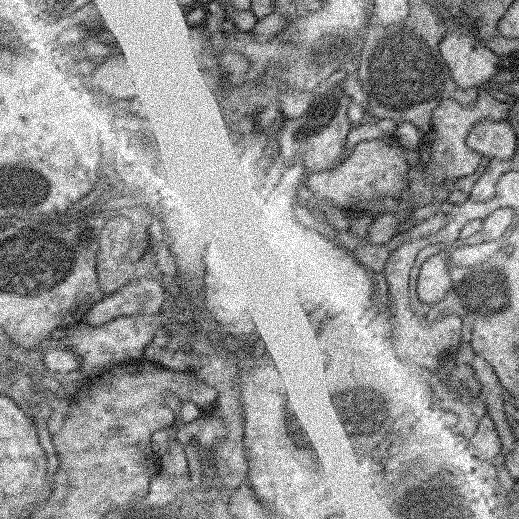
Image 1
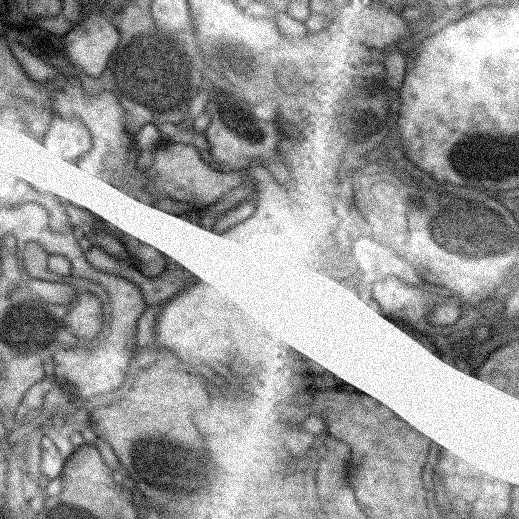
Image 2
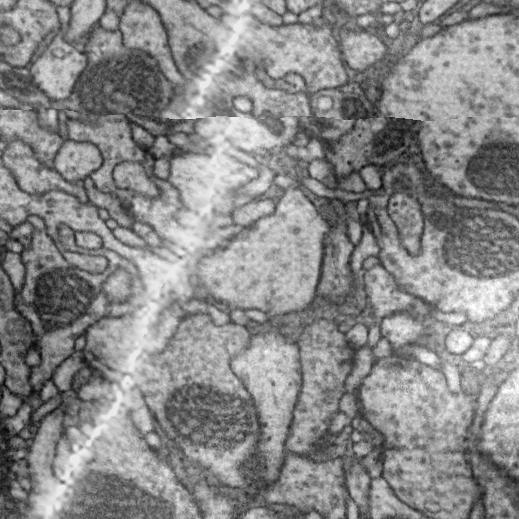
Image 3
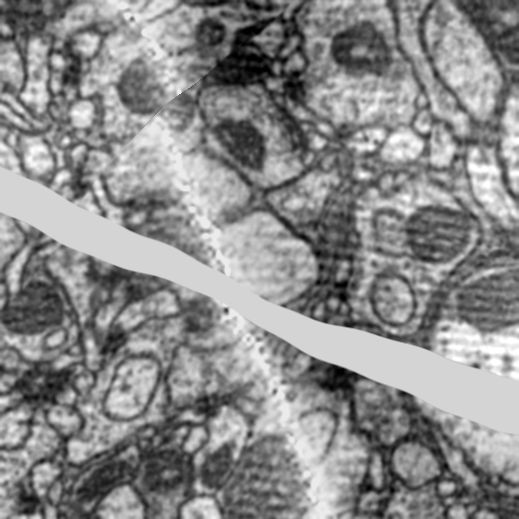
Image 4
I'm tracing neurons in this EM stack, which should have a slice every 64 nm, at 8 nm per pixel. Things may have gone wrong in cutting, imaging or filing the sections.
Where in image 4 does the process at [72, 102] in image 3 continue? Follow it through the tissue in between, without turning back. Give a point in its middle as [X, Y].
[163, 479]

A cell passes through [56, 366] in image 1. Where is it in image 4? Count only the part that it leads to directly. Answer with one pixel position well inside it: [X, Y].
[402, 145]

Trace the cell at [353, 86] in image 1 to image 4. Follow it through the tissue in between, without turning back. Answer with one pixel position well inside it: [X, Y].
[198, 435]

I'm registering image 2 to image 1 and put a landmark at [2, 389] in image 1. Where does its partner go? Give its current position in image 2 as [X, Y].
[502, 342]

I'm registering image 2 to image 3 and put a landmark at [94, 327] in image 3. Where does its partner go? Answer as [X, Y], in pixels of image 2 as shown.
[62, 356]

